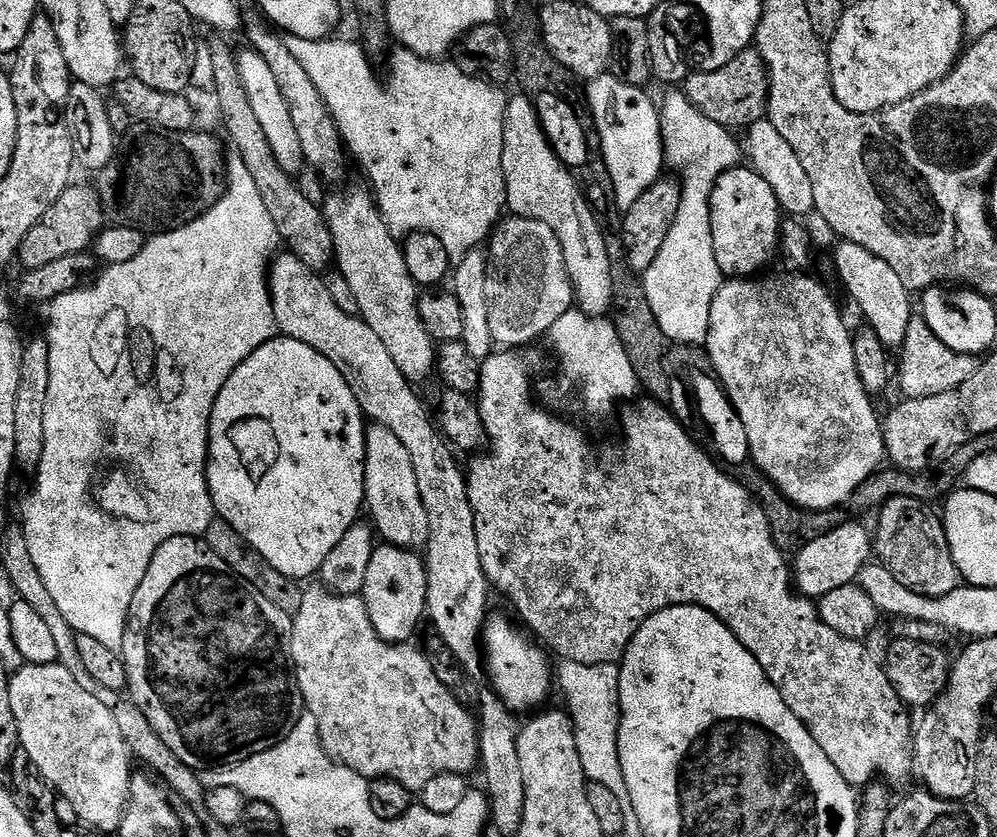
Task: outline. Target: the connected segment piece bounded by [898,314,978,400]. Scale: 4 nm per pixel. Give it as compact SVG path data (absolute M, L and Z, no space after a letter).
M920 314L913 315L910 330L906 334L900 354L900 358L898 356L898 388L900 386L904 391L903 395L909 400L930 398L934 394L946 394L946 390L954 390L962 386L962 382L974 378L978 367L977 357L963 356L950 350L950 346L946 346L946 342L939 340L934 330L930 330L930 326Z

